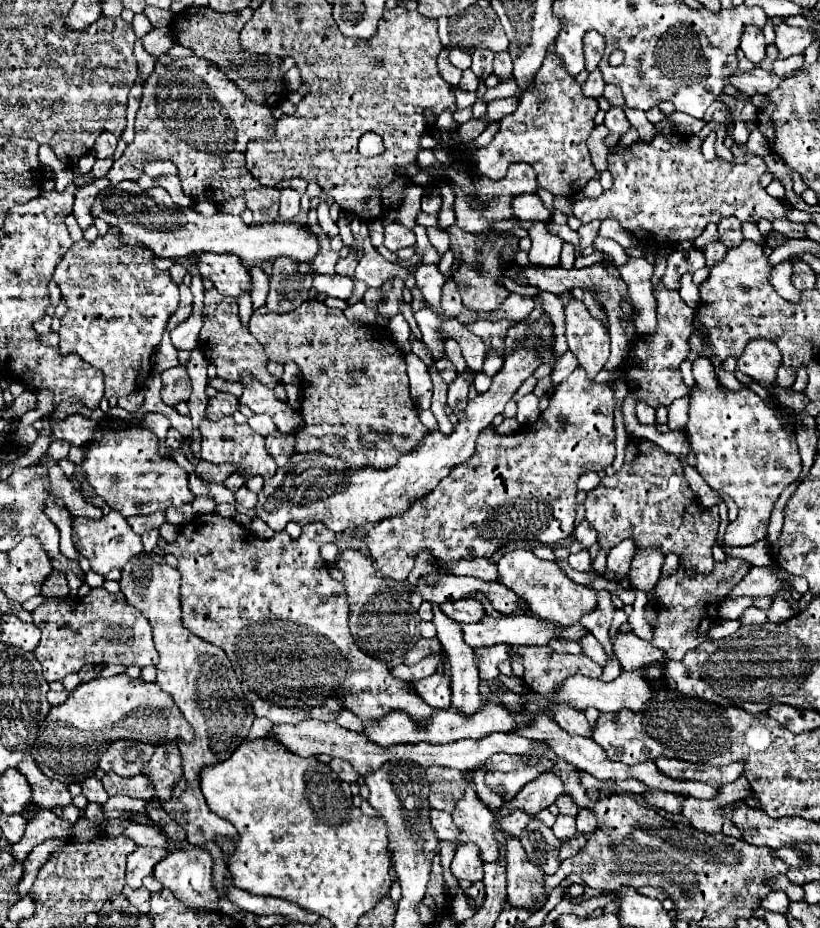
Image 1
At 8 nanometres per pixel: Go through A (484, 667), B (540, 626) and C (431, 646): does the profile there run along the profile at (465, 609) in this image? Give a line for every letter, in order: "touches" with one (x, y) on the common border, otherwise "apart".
A: apart
B: touches (474, 621)
C: apart

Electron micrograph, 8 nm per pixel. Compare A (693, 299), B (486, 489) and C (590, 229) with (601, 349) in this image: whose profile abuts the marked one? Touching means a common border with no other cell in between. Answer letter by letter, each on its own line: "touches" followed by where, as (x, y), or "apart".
A: apart
B: touches (586, 372)
C: apart

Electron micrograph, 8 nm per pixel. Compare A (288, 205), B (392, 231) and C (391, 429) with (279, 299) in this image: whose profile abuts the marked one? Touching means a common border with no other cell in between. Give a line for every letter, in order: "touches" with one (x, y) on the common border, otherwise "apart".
A: apart
B: apart
C: touches (284, 312)

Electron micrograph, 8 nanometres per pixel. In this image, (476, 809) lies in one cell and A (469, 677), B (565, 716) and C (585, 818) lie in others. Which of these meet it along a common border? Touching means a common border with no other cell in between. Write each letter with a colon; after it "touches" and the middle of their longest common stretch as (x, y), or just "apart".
A: apart
B: apart
C: apart

